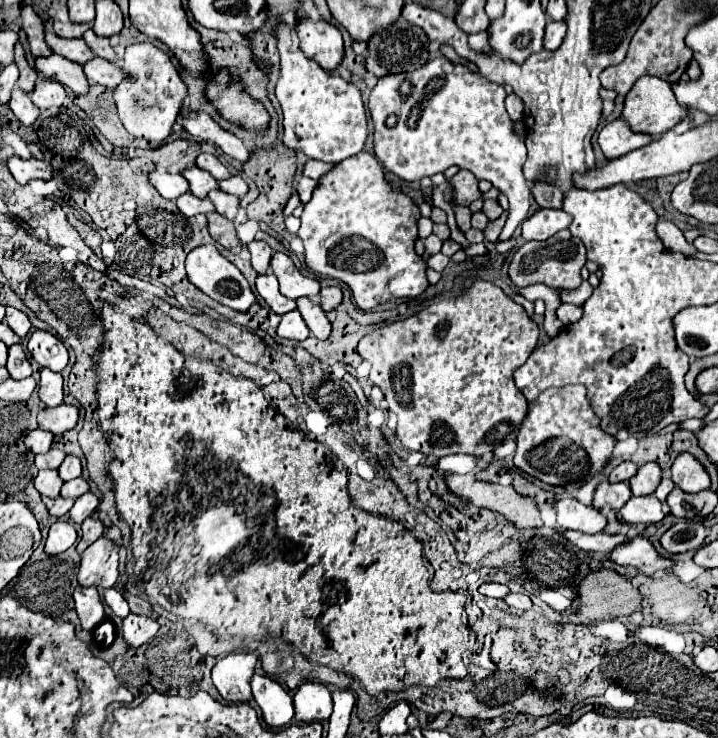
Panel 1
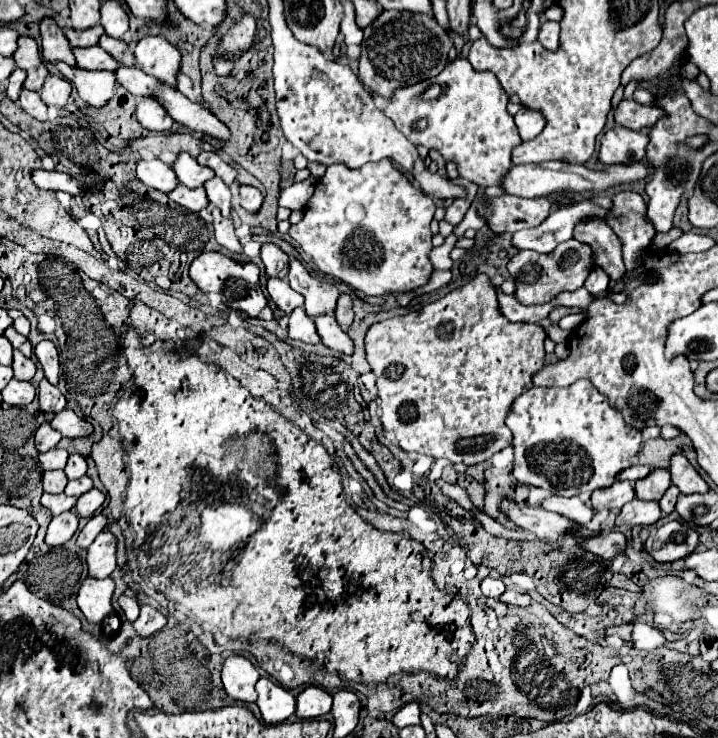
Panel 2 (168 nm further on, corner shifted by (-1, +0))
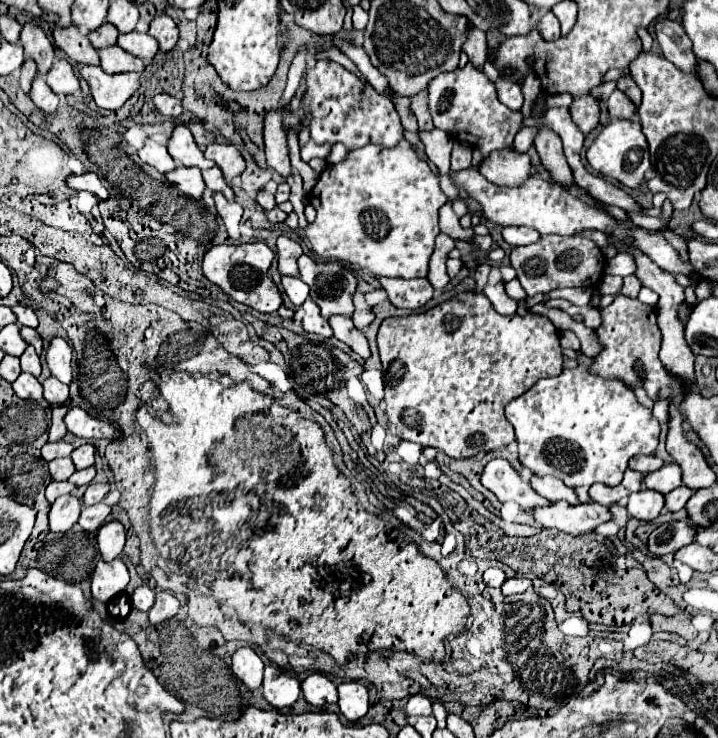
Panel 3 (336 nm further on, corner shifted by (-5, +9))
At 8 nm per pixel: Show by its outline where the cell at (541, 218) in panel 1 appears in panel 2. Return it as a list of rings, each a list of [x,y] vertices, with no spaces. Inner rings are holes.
[[[577,201],[577,205],[567,205],[549,215],[539,227],[517,231],[513,235],[513,245],[517,249],[533,249],[537,253],[553,251],[561,241],[573,237],[573,229],[581,217],[593,211],[593,203]]]

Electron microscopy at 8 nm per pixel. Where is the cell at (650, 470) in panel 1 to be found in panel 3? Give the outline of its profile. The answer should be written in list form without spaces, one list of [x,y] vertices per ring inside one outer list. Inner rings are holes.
[[[665,464],[661,470],[651,472],[643,478],[643,486],[649,490],[657,490],[661,494],[667,494],[681,486],[681,468],[677,464]]]

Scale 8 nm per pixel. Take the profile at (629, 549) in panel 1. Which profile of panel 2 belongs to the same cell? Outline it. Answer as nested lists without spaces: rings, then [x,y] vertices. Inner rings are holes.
[[[603,533],[599,535],[597,539],[589,539],[585,543],[579,543],[581,547],[585,547],[587,551],[599,555],[601,559],[607,559],[607,561],[613,561],[615,557],[623,555],[625,549],[629,547],[629,541],[625,541],[625,535],[623,533]]]

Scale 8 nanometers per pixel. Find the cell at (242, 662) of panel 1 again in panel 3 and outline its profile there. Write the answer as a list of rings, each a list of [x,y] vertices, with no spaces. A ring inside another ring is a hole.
[[[243,646],[239,648],[233,658],[231,658],[231,670],[233,674],[249,688],[249,690],[257,690],[263,682],[263,660],[259,658],[259,654],[249,648]]]

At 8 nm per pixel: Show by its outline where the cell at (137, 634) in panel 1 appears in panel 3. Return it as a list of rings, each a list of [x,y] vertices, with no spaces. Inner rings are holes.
[[[163,590],[163,592],[157,592],[155,604],[153,604],[153,608],[149,610],[149,622],[151,622],[151,624],[161,624],[161,622],[177,616],[179,606],[181,606],[181,604],[179,604],[179,600],[177,600],[173,594],[169,594],[169,592],[165,592],[165,590]]]

